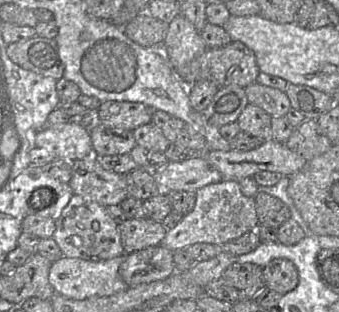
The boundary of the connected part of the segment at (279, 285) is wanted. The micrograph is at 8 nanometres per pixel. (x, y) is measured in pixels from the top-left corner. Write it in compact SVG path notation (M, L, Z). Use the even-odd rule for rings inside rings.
M278 258L263 267L265 286L280 294L296 288L299 282L298 270L288 259Z

